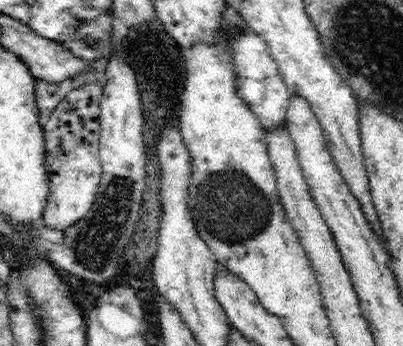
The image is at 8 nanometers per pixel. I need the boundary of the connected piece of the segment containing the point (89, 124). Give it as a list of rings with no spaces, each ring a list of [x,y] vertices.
[[[88,82],[78,86],[58,103],[43,126],[46,146],[46,170],[50,178],[48,203],[44,209],[44,224],[65,230],[81,220],[94,203],[102,165],[99,160],[99,111],[103,97],[102,82]]]

